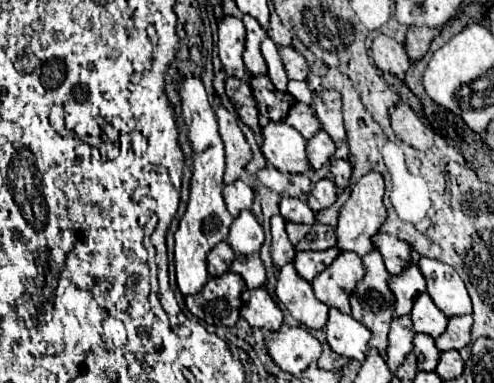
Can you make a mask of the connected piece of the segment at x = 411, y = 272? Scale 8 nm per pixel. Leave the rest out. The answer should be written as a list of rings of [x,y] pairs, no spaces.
[[[409,265],[401,277],[391,277],[391,291],[395,293],[395,317],[403,317],[411,313],[411,303],[415,303],[417,295],[427,291],[423,283],[423,275],[417,265]]]

